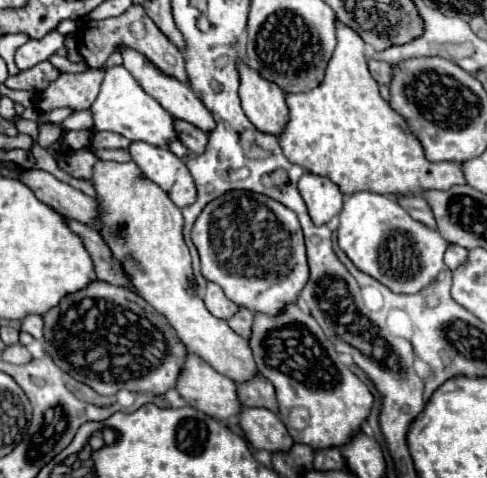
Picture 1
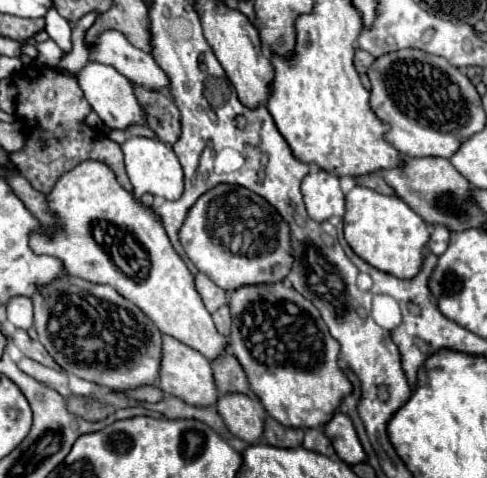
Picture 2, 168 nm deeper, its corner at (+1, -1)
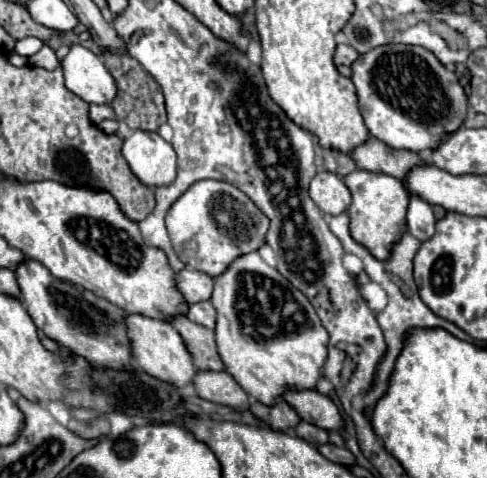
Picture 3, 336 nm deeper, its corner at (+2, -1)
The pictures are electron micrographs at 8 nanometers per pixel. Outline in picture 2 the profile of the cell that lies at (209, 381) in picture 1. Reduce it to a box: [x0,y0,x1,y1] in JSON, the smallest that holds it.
[159,336,219,408]

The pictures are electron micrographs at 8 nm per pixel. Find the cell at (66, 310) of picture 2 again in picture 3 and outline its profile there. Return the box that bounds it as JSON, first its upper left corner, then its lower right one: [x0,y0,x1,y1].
[14,258,132,368]

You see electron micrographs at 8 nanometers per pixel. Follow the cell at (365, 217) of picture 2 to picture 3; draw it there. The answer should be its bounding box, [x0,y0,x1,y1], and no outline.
[344,170,410,260]

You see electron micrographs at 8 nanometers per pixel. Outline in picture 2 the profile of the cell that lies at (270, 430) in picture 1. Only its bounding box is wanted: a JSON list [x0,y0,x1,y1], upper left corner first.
[217,394,265,444]

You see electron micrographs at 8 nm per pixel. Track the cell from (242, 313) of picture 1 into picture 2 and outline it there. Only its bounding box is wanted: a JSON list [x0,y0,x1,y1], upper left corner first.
[213,306,231,336]

